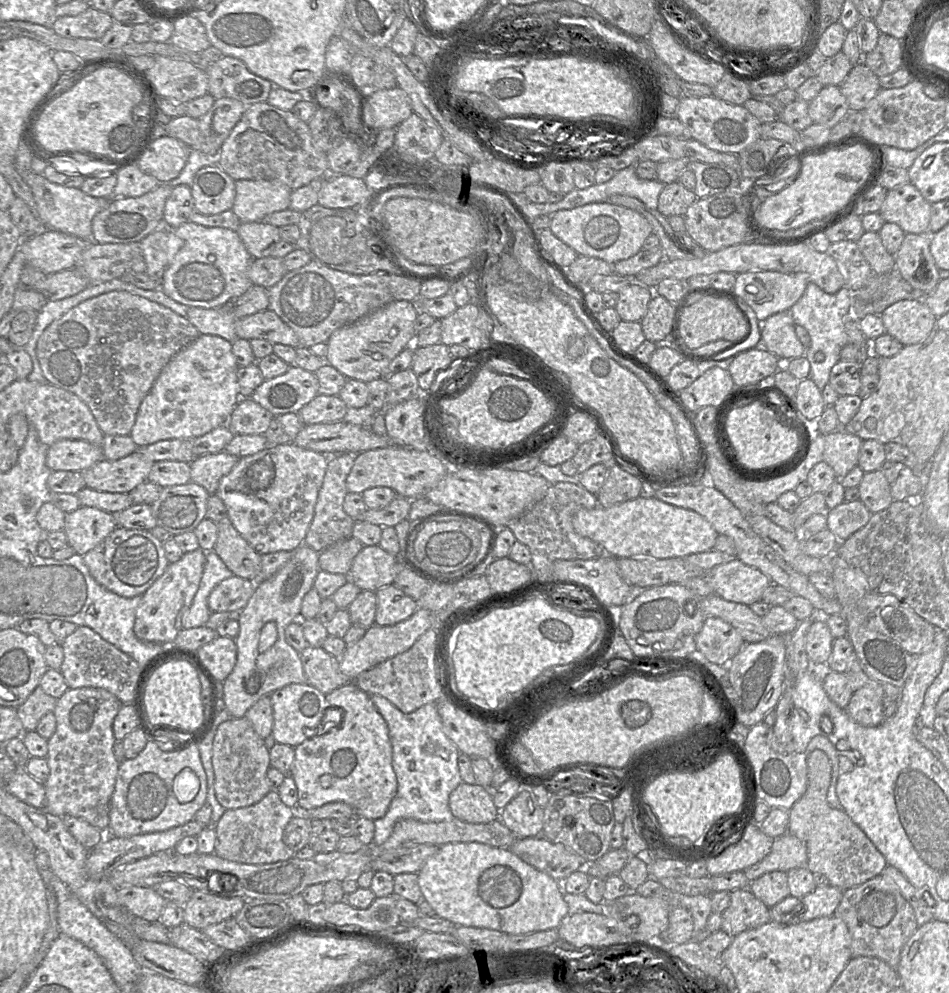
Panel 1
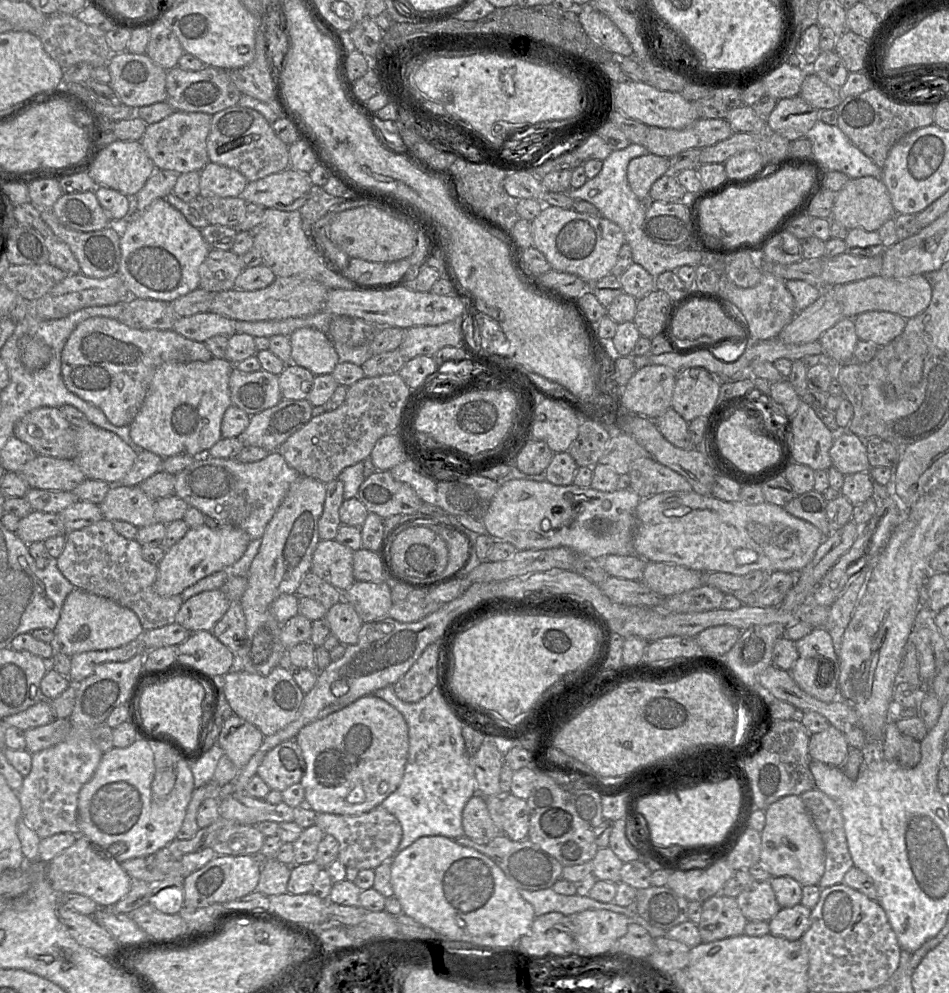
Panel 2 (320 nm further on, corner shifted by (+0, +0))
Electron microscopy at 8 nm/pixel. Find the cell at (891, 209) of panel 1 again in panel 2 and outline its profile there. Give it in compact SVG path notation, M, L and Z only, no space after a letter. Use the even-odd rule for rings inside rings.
M872 176L850 179L836 192L832 208L831 220L836 221L848 230L862 228L868 232L878 229L889 219L895 217L896 211L892 205L885 184Z

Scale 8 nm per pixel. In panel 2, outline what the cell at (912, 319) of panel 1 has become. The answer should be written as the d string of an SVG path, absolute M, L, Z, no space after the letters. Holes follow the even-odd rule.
M867 311L857 315L854 325L858 339L884 346L902 334L906 319L887 311Z

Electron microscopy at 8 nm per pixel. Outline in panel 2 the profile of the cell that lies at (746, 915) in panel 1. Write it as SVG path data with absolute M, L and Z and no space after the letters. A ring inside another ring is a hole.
M717 894L702 903L697 927L701 942L709 943L744 934L747 922L736 898Z

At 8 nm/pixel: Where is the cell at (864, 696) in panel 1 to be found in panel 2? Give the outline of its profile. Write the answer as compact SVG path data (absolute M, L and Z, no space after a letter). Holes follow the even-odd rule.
M832 725L822 732L810 735L808 753L812 760L842 769L848 752L849 745L844 735Z

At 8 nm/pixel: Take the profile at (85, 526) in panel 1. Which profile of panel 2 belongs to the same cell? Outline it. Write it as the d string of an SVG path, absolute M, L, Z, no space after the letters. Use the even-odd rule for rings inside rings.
M32 511L19 519L15 534L26 544L31 544L67 533L58 514Z

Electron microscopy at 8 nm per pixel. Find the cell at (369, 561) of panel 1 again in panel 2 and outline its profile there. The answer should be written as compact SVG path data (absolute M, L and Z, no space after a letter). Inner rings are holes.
M320 540L312 557L310 571L339 591L346 591L355 582L353 553L336 540Z

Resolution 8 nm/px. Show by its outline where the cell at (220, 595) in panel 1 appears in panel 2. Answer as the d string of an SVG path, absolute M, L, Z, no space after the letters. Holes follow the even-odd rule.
M222 589L200 592L183 602L175 623L191 633L212 631L230 605L231 600Z

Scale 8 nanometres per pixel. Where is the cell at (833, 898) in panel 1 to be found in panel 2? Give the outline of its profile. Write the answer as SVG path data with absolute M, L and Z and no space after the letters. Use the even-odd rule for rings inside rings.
M801 903L782 908L768 921L770 934L789 941L800 940L811 924L811 909Z

